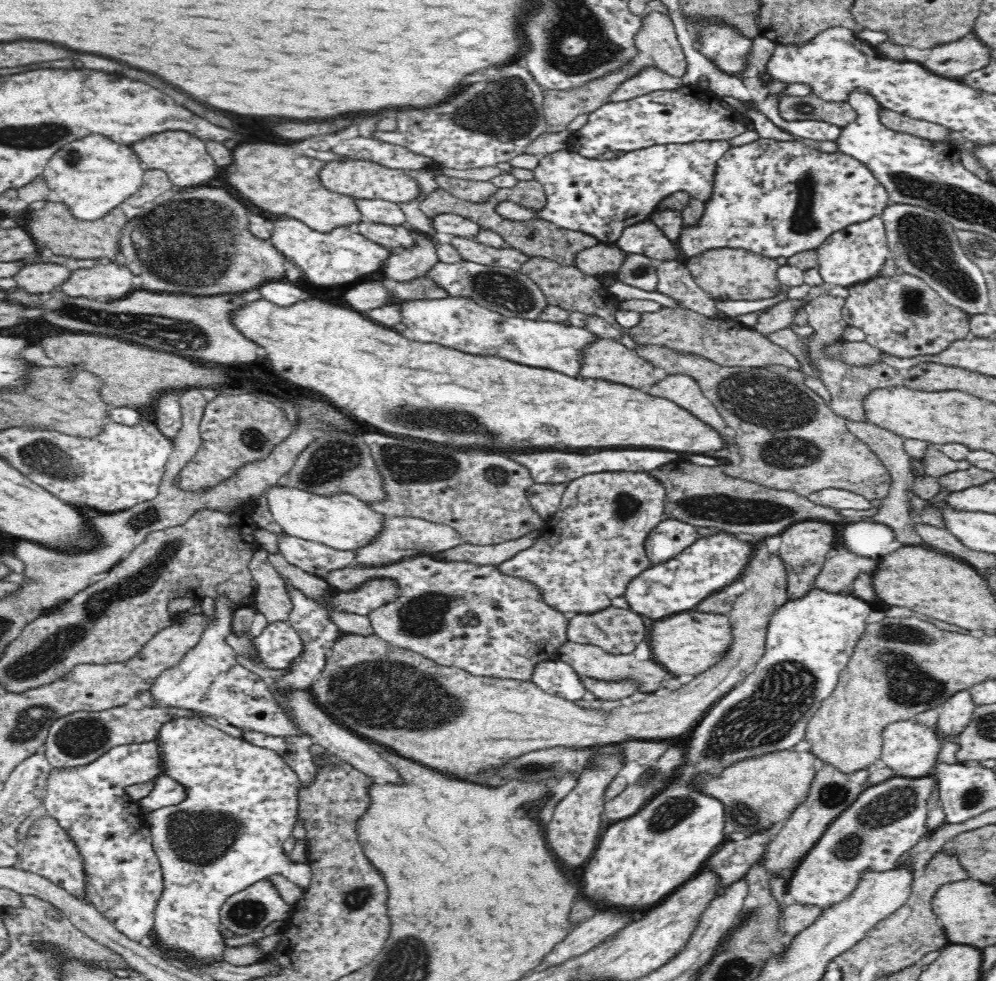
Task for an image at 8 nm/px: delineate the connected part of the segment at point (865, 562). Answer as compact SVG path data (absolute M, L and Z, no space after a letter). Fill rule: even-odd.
M836 542L833 553L826 559L825 569L815 578L815 587L832 593L848 593L857 575L862 572L870 574L877 564L878 559L858 556L842 542Z

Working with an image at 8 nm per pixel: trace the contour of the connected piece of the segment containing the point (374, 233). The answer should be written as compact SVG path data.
M360 221L354 229L368 240L390 250L392 248L410 248L414 244L411 230L402 227L402 225L390 226L388 224Z

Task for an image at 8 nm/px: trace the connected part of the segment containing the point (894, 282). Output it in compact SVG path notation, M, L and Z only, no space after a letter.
M912 274L876 277L848 287L842 316L848 325L862 329L864 340L880 352L900 358L935 355L951 342L966 338L969 315L948 304L928 283Z

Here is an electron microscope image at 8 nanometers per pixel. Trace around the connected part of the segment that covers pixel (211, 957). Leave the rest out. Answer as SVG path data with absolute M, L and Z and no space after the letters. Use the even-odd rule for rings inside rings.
M180 717L165 722L156 741L160 745L164 774L179 782L186 796L175 805L153 810L146 818L164 885L155 910L154 939L158 939L158 947L163 951L188 951L188 955L198 963L224 961L222 953L228 946L218 930L222 927L219 914L222 905L232 895L273 874L284 875L304 890L309 888L311 866L306 862L292 862L282 849L282 843L292 836L292 829L296 826L300 780L275 751L232 737L196 717Z

